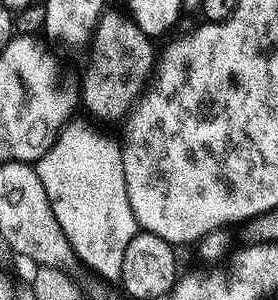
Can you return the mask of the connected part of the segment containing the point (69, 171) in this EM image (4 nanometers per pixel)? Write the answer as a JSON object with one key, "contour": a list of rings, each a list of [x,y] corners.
{"contour":[[[76,118],[65,124],[51,150],[41,160],[35,161],[34,167],[38,178],[42,178],[42,186],[46,186],[46,198],[54,210],[54,218],[58,218],[58,226],[62,226],[70,246],[76,251],[79,263],[93,268],[97,277],[116,282],[122,274],[122,258],[126,254],[126,246],[130,246],[136,237],[138,225],[130,210],[126,174],[122,170],[121,141],[99,132],[94,125],[87,124],[92,122],[84,120]]]}

